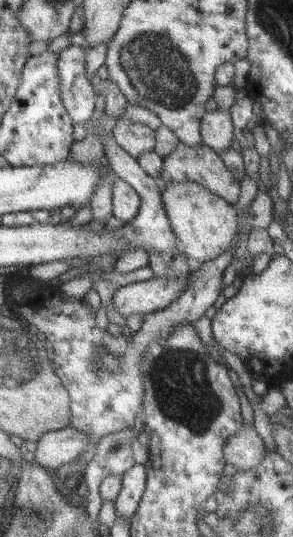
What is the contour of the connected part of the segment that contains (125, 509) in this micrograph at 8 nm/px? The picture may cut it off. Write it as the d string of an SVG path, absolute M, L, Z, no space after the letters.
M135 463L121 474L121 490L113 500L116 518L130 520L136 513L139 501L144 492L146 479L145 469L142 464Z

